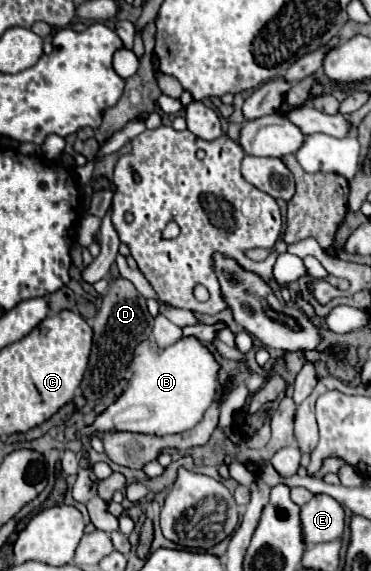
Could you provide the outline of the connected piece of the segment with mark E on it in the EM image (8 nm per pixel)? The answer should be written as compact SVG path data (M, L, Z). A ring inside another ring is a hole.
M314 495L312 501L302 505L300 521L306 545L336 541L344 531L344 509L328 495Z

